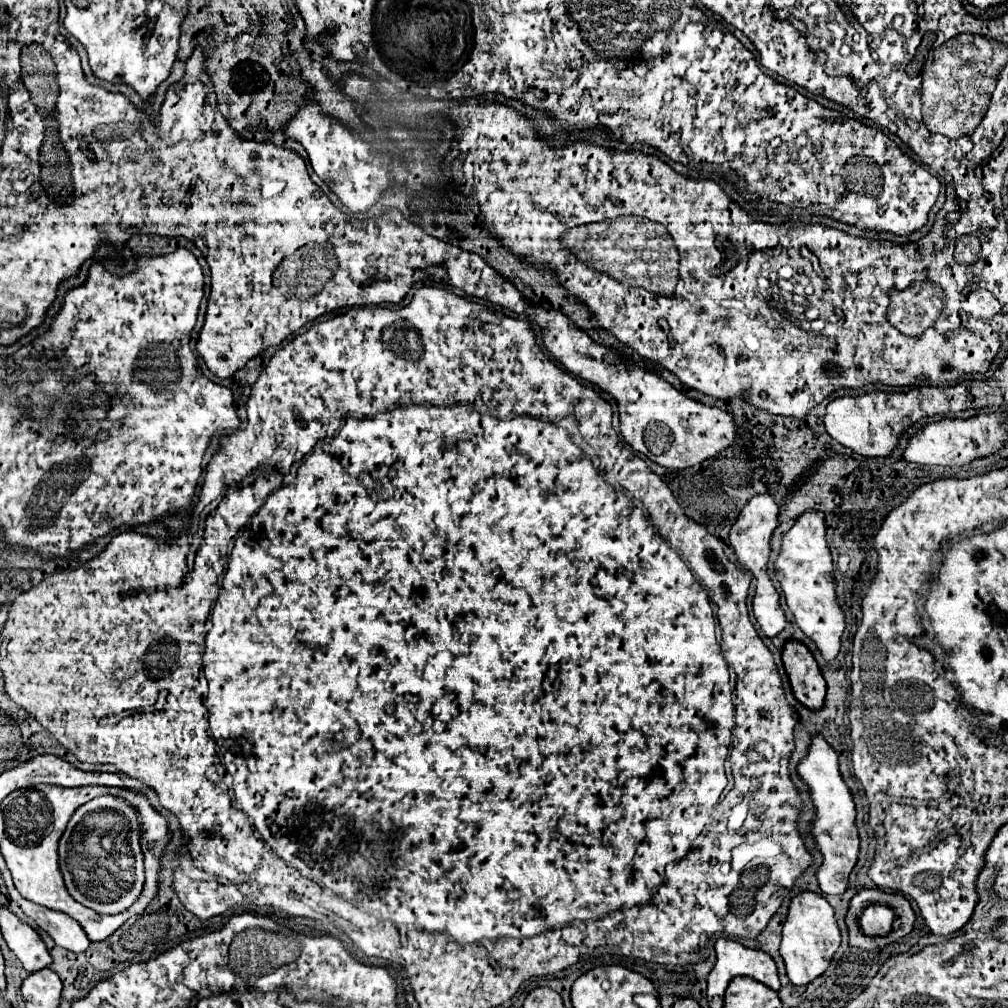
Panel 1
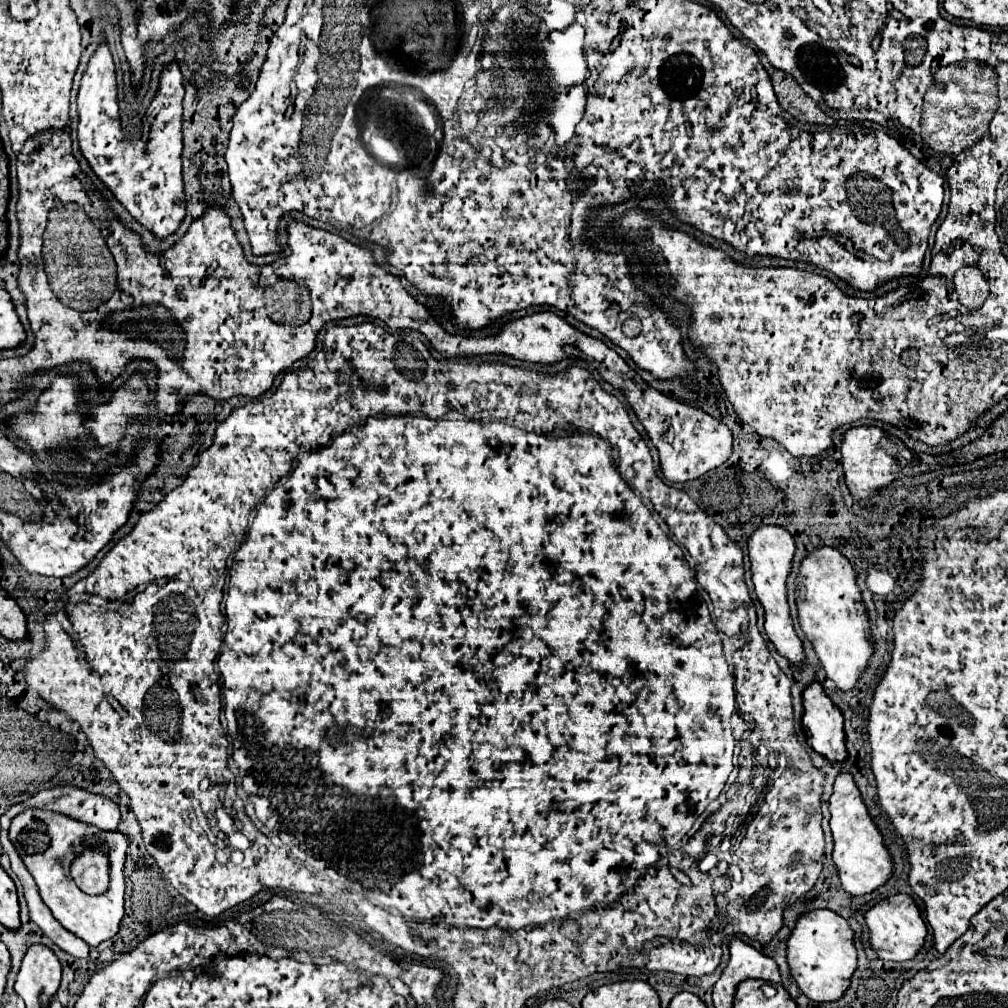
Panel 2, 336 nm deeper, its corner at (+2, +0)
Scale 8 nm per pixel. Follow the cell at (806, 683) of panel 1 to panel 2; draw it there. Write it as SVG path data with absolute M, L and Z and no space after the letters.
M812 683L804 691L804 733L808 745L830 763L848 759L844 719L840 709L828 699L820 683Z

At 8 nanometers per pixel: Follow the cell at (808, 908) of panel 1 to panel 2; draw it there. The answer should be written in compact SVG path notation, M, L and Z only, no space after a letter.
M816 909L802 915L788 939L790 973L800 991L816 1003L834 1003L844 997L856 971L858 953L854 947L854 931L848 921L830 909Z

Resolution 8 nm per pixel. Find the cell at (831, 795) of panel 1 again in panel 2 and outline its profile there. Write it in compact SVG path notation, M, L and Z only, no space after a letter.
M842 773L836 777L834 793L830 797L830 815L830 829L834 835L832 857L840 873L842 889L854 897L862 897L882 887L892 875L892 855L884 845L884 837L870 817L850 773Z

